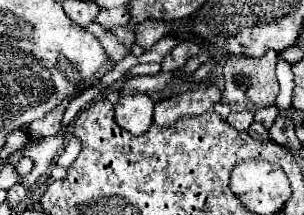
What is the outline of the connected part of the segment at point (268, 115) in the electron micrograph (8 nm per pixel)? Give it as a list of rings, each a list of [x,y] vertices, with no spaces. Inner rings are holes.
[[[270,106],[268,110],[258,110],[256,114],[254,114],[254,120],[256,122],[262,122],[266,128],[270,128],[272,124],[274,124],[274,118],[278,116],[278,108],[276,106]]]

